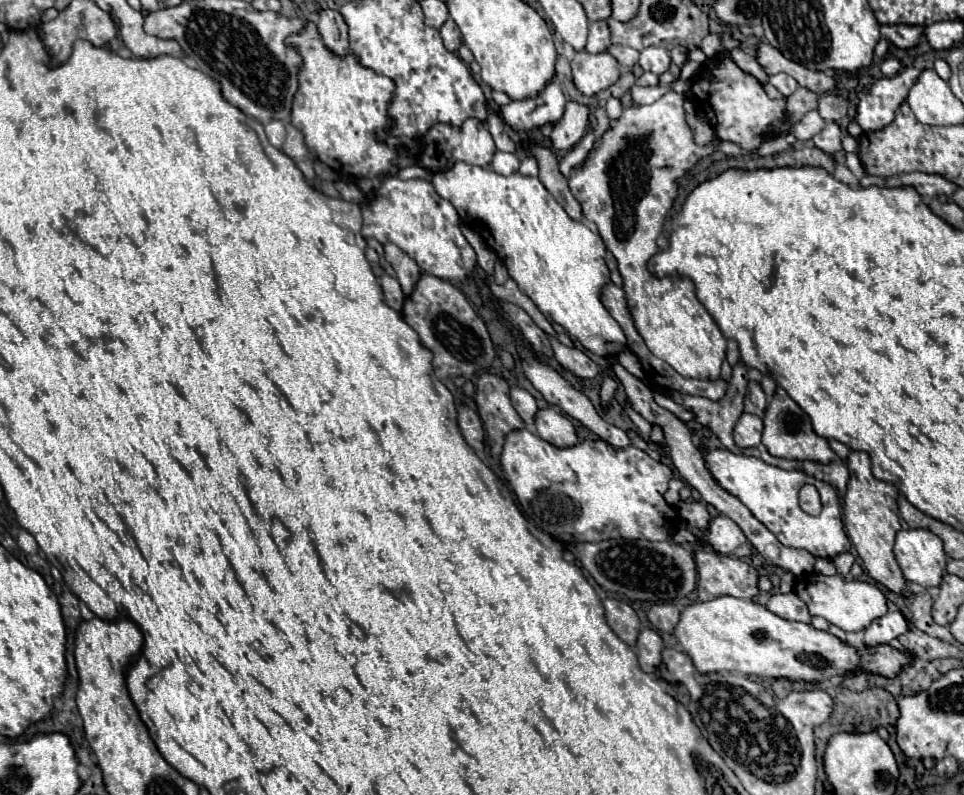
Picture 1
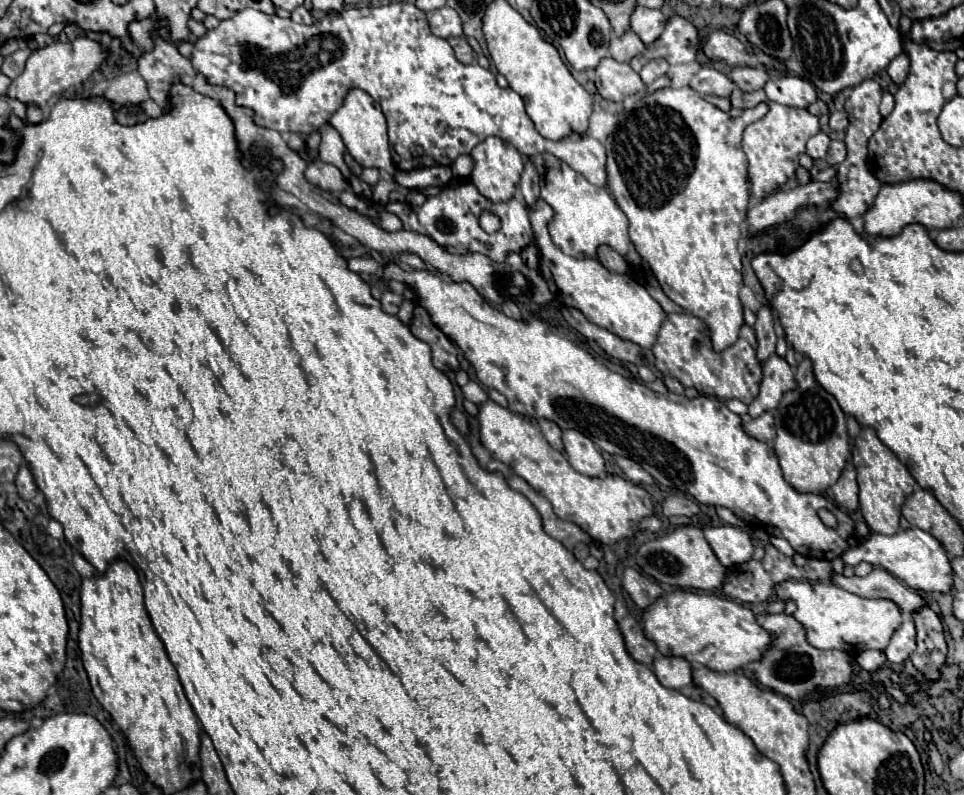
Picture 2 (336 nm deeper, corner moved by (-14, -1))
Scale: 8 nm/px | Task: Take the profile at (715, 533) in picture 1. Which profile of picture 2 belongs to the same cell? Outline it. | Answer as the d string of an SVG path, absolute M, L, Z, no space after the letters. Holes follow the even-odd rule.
M732 525L706 527L704 537L724 567L740 565L752 559L754 545L752 545L752 529L748 527L746 529Z

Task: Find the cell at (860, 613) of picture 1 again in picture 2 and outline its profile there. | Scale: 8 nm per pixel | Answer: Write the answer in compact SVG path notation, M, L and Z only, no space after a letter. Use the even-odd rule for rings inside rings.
M784 581L776 585L780 599L794 599L798 609L794 617L806 627L808 641L818 649L846 649L856 655L864 649L880 649L888 645L888 637L900 627L900 607L890 599L864 599L836 587L832 583Z

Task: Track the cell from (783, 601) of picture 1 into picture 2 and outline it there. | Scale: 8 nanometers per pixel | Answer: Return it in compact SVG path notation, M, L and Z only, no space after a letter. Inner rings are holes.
M786 613L766 615L762 627L774 635L772 649L764 653L764 657L760 659L760 669L754 671L756 679L764 687L768 687L788 699L804 699L808 693L812 693L816 689L830 689L830 687L836 689L850 681L852 655L848 655L842 649L822 651L822 649L812 647L806 639L804 625L800 621L796 621L794 615L786 615Z

